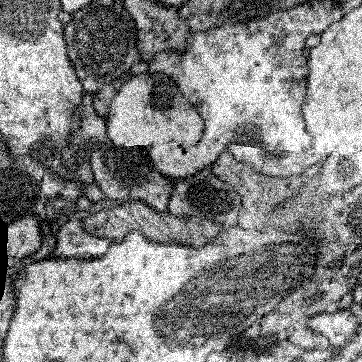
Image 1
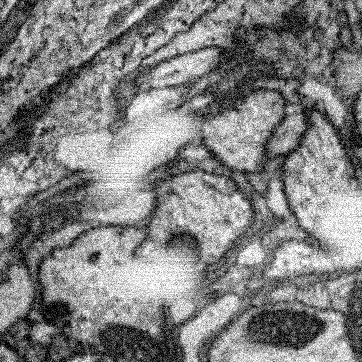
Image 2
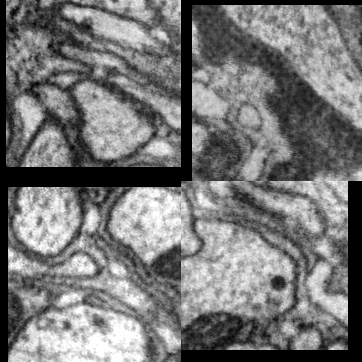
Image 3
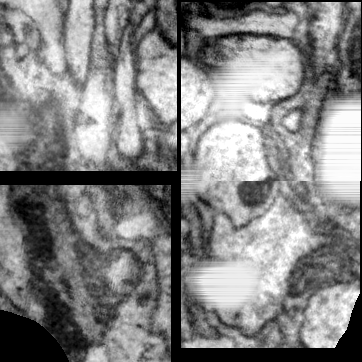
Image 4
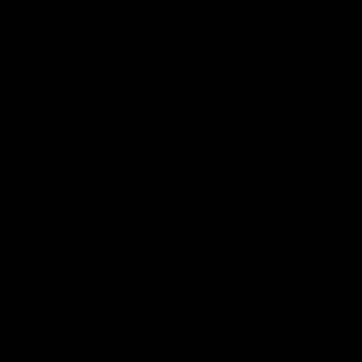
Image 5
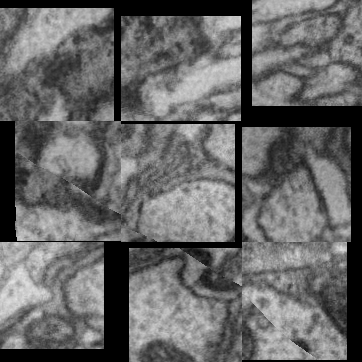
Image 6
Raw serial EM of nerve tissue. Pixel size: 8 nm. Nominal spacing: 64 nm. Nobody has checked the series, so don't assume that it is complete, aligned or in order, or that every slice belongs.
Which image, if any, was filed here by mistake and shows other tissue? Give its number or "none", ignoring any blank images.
1

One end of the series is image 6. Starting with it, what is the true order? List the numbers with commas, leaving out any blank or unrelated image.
6, 4, 3, 2

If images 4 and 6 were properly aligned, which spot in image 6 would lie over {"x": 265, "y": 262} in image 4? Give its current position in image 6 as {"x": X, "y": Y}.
{"x": 153, "y": 315}

